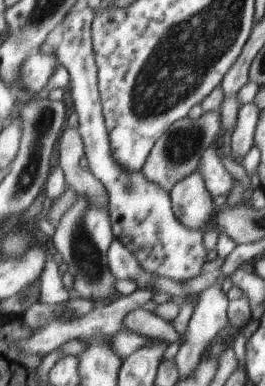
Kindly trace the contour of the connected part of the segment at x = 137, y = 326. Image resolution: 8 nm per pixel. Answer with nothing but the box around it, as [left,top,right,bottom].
[123,307,184,345]

